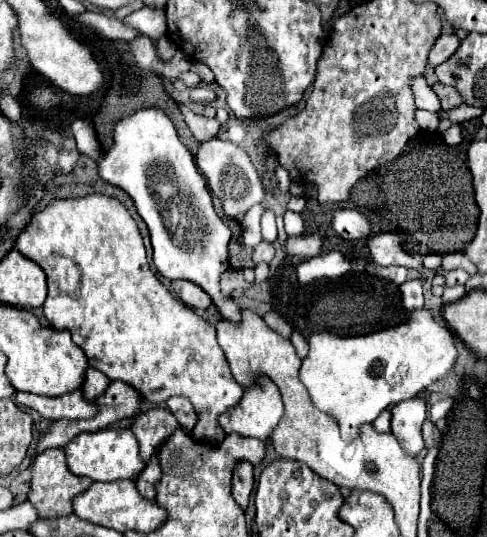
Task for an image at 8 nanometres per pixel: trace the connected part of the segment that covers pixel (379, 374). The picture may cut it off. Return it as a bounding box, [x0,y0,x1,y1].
[300,309,458,435]

